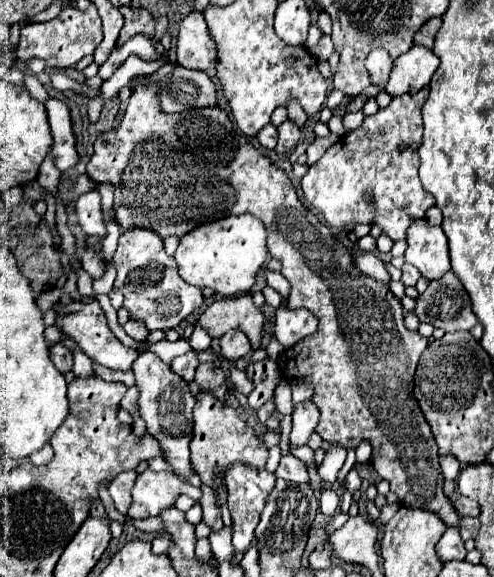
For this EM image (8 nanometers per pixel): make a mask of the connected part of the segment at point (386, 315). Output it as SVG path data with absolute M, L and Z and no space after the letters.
M137 76L123 124L95 140L95 154L87 164L89 178L99 184L115 184L113 210L115 216L119 216L119 224L123 224L123 228L139 224L155 230L163 238L169 234L183 236L195 228L195 224L211 222L215 218L223 218L225 214L249 212L259 218L267 230L267 250L273 258L281 260L281 274L291 284L291 292L285 302L287 308L307 308L319 320L315 334L299 340L279 356L279 368L287 380L305 380L313 386L311 402L321 412L317 432L323 440L339 442L343 446L367 440L373 446L369 462L375 472L391 484L391 490L403 506L429 510L447 526L459 528L461 514L443 494L443 474L439 470L439 454L433 432L413 396L413 376L417 362L427 348L427 338L405 328L399 298L391 294L387 284L379 284L369 276L363 276L351 264L351 250L335 238L331 228L321 224L319 218L301 204L287 174L255 150L247 138L237 132L237 128L231 128L237 124L231 122L221 108L165 114L159 106L159 84L149 82L147 86L143 80L145 76Z

